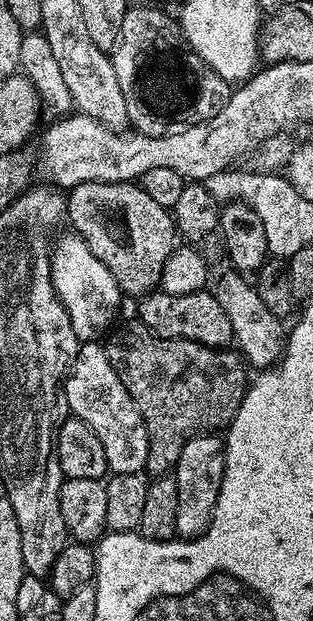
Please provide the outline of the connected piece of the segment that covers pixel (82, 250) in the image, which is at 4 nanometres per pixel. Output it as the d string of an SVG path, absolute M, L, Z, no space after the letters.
M76 234L70 237L52 249L52 284L68 312L77 340L94 343L102 339L103 332L112 324L123 301L123 293L114 275L99 262L99 258L95 258L85 240Z

